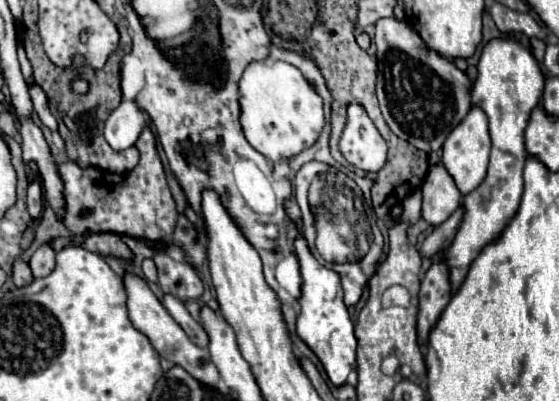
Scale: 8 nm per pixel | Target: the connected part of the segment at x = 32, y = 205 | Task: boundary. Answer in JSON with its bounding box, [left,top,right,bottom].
[27,182,43,218]

